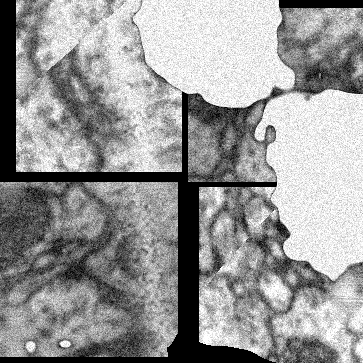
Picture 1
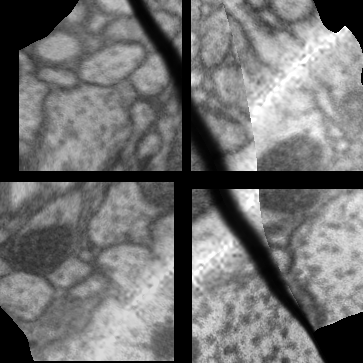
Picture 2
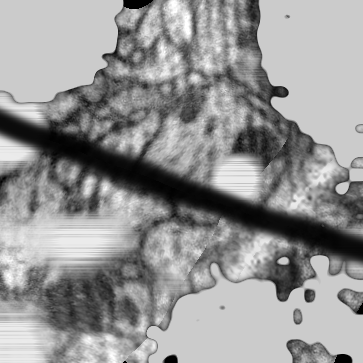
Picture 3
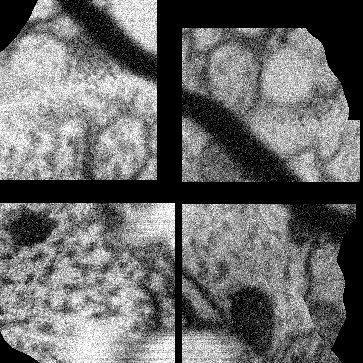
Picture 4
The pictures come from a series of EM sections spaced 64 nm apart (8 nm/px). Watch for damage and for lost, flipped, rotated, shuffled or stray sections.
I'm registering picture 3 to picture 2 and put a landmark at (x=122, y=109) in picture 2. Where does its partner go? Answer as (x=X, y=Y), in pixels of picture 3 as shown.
(x=43, y=188)

